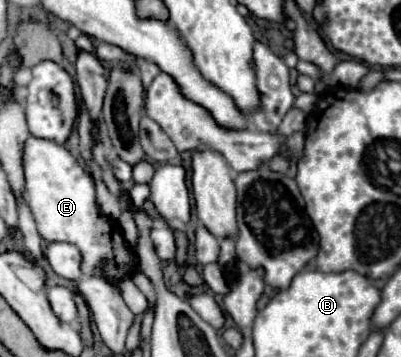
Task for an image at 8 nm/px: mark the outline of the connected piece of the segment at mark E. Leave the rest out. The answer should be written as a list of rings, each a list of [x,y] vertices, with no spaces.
[[[31,135],[23,145],[23,171],[25,193],[29,195],[29,205],[37,221],[39,235],[45,241],[67,241],[77,245],[83,255],[81,269],[85,275],[91,275],[91,269],[99,261],[105,261],[107,281],[117,283],[123,275],[129,275],[129,267],[135,265],[135,257],[131,249],[127,249],[117,221],[99,213],[93,177],[81,169],[77,159],[71,157],[63,145]]]

